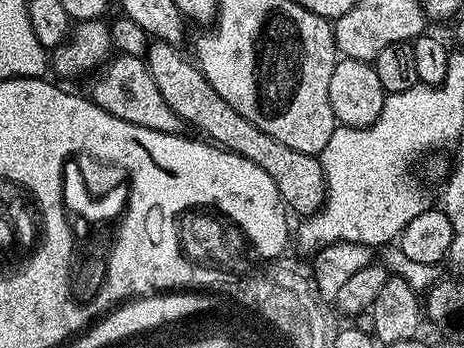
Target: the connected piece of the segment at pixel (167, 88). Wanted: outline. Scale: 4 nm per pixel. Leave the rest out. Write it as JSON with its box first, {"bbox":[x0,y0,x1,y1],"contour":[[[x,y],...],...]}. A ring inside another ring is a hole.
{"bbox":[145,41,327,216],"contour":[[[152,41],[147,47],[145,61],[149,72],[153,76],[153,84],[157,84],[157,92],[165,96],[165,104],[177,112],[182,123],[192,126],[204,139],[210,140],[224,150],[231,150],[235,154],[245,156],[245,160],[253,160],[257,168],[273,179],[277,184],[277,192],[283,198],[283,204],[288,211],[299,213],[299,216],[316,214],[323,206],[323,199],[327,197],[327,181],[323,175],[323,165],[318,157],[305,152],[297,152],[297,148],[288,148],[281,144],[281,140],[273,140],[257,124],[245,120],[237,108],[225,104],[221,96],[205,80],[198,65],[190,57],[183,55],[184,51],[177,46],[170,46],[168,42]],[[203,133],[203,134],[202,134]]]}

